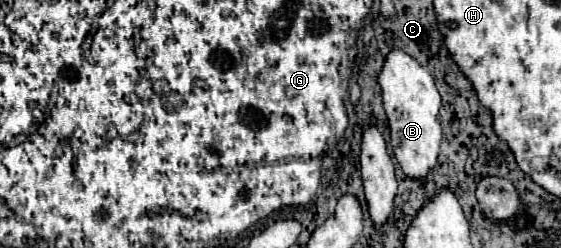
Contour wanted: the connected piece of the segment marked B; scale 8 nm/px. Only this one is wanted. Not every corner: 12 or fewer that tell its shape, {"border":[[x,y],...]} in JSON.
{"border":[[392,50],[378,82],[394,156],[408,178],[438,162],[434,78]]}

